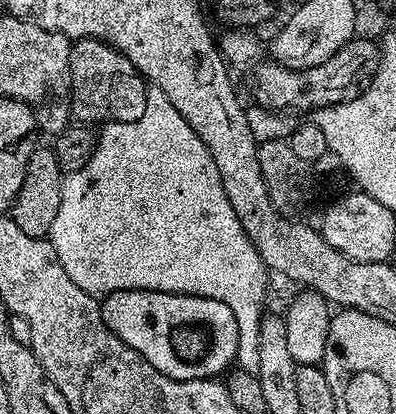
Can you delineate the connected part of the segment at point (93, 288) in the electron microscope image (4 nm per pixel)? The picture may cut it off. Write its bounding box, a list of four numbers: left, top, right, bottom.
[48,89,268,375]

